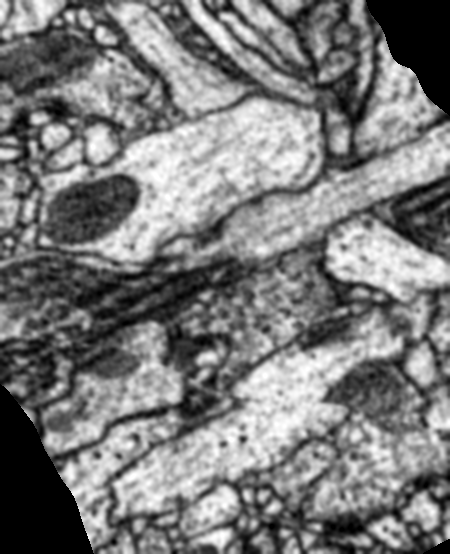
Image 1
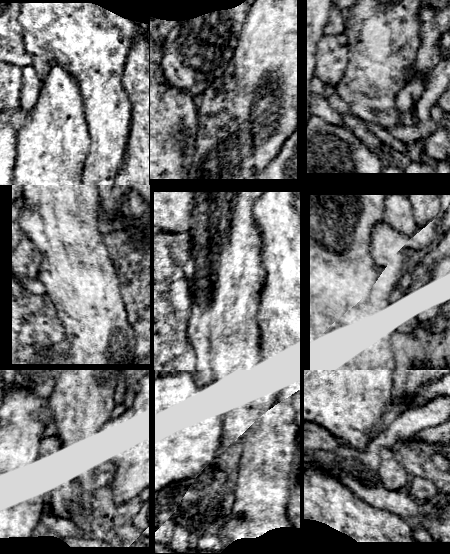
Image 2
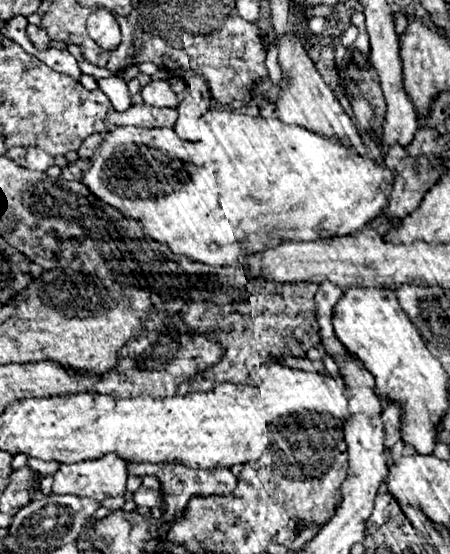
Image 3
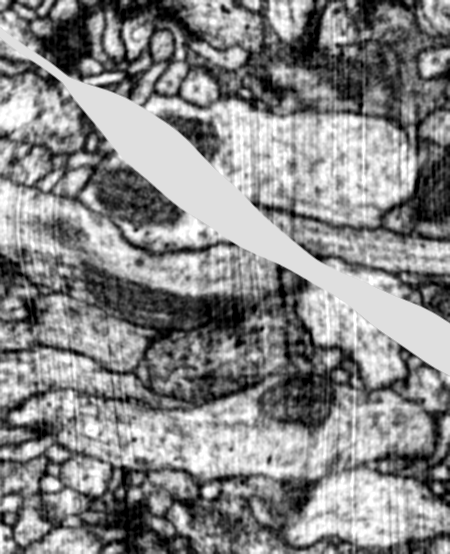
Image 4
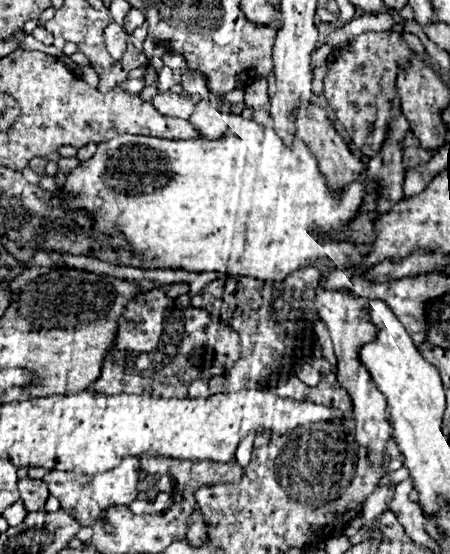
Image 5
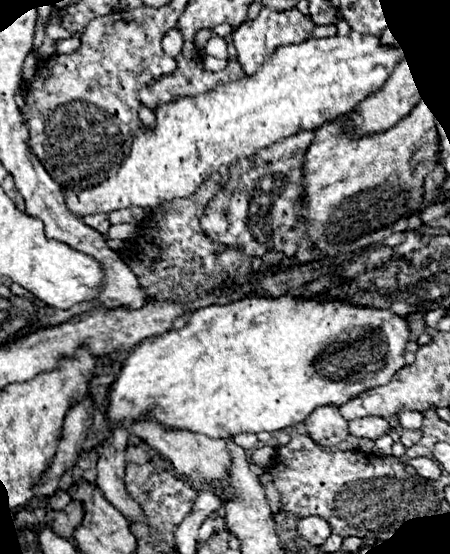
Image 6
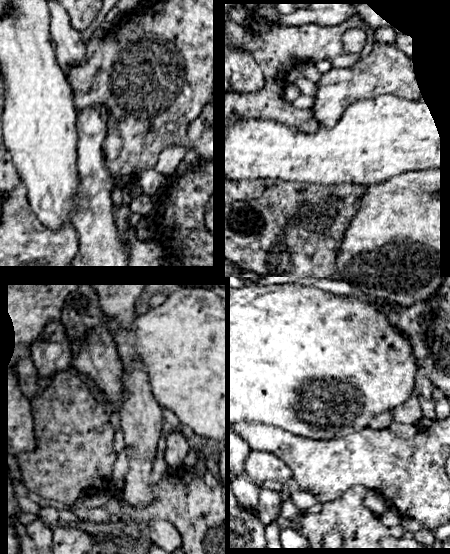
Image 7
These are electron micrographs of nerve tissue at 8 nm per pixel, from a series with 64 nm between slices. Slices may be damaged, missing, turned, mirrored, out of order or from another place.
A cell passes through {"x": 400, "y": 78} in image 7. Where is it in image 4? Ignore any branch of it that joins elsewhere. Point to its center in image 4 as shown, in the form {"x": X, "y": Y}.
{"x": 89, "y": 476}

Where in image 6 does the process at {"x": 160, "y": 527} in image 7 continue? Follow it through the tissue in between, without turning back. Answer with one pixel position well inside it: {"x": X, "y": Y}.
{"x": 314, "y": 530}

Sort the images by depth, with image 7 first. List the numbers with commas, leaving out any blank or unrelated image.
7, 5, 6, 3, 1, 2, 4

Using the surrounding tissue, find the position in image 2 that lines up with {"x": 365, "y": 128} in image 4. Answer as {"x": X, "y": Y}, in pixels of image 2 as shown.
{"x": 380, "y": 396}

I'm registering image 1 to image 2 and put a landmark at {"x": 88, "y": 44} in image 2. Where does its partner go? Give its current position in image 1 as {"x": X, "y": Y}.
{"x": 82, "y": 486}

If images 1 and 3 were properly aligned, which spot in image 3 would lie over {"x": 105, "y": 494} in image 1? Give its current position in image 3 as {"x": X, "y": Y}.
{"x": 9, "y": 413}

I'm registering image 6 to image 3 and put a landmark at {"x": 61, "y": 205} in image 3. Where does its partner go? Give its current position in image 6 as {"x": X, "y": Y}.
{"x": 409, "y": 292}

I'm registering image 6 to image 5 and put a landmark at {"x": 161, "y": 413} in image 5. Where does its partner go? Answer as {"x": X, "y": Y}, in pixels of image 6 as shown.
{"x": 240, "y": 136}

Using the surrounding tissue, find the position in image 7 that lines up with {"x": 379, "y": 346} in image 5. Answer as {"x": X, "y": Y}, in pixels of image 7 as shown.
{"x": 75, "y": 217}

